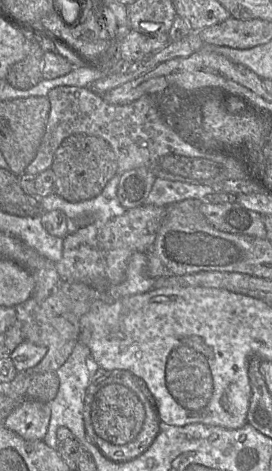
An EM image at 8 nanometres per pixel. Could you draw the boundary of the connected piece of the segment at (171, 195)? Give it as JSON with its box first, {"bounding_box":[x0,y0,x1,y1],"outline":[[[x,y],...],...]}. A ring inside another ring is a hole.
{"bounding_box":[143,177,214,206],"outline":[[[156,177],[143,205],[168,206],[185,199],[202,199],[214,193],[210,185],[172,181]]]}

